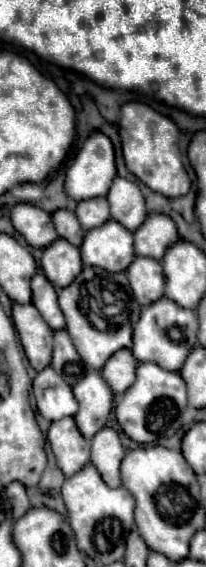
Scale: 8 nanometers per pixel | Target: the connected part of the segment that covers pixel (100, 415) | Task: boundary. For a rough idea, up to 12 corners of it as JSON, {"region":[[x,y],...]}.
{"region":[[98,372],[74,386],[74,420],[90,440],[106,426],[112,390]]}

